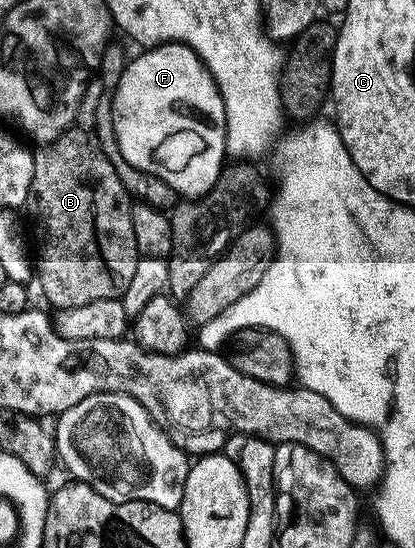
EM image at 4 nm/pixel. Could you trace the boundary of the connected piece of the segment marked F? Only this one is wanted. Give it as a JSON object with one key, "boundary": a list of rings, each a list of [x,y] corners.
{"boundary":[[[163,42],[146,49],[144,52],[146,54],[141,54],[138,58],[130,57],[126,61],[123,76],[119,80],[117,89],[113,91],[113,127],[119,144],[119,152],[123,156],[123,160],[127,160],[135,168],[139,168],[151,176],[159,176],[159,180],[171,184],[173,191],[182,199],[204,199],[216,187],[217,180],[223,172],[221,165],[224,164],[225,158],[227,159],[225,148],[225,105],[223,104],[223,96],[217,87],[217,81],[213,79],[211,72],[205,67],[201,57],[190,46],[185,46],[182,42]]]}

